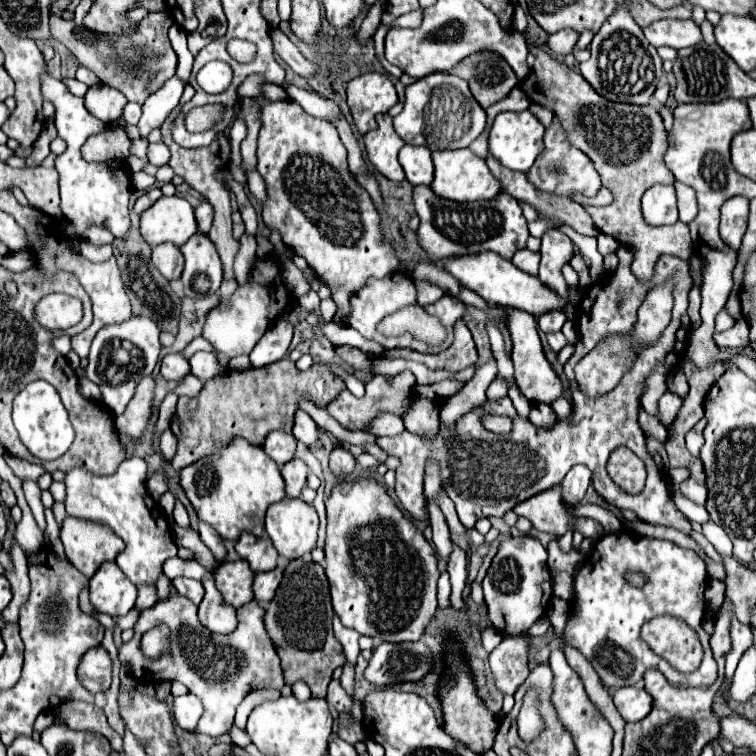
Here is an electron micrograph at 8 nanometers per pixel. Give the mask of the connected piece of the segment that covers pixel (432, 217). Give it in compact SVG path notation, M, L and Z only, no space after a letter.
M415 186L413 200L415 200L417 216L421 218L421 224L417 230L419 244L435 262L439 262L445 256L479 254L485 250L497 252L509 260L517 250L525 248L525 242L530 236L527 220L517 200L505 192L497 194L493 200L459 204L459 202L443 200L441 196L435 196L435 192L429 190L429 186Z

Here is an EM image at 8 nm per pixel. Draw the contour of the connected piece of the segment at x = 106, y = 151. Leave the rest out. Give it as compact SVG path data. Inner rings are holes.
M109 124L103 132L89 136L81 152L87 162L127 160L131 156L131 138L121 126Z

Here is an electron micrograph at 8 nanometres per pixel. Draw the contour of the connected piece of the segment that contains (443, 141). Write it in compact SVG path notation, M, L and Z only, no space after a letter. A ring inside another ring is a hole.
M435 72L407 86L405 106L393 118L395 132L405 144L427 146L431 152L447 148L467 148L485 128L485 110L471 96L469 84L453 74Z

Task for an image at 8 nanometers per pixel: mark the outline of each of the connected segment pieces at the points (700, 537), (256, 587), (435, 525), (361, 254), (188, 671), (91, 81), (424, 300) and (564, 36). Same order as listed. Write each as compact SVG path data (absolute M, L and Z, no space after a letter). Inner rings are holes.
M692 530L690 536L699 545L702 546L702 548L704 549L705 553L710 558L713 559L713 556L719 556L719 558L721 558L721 556L719 555L719 553L717 553L717 551L715 550L715 548L713 547L713 545L705 538L705 536L702 533L695 532L695 531Z
M279 564L277 568L269 570L269 572L257 572L255 574L255 582L253 582L253 592L255 592L255 600L259 602L269 602L275 596L275 590L283 578L283 564Z
M429 502L429 512L431 512L431 528L433 528L433 544L437 550L437 556L445 562L449 562L449 554L453 550L453 542L449 536L447 522L443 518L443 512L435 502Z
M265 96L255 98L259 106L259 140L257 140L257 172L263 176L267 184L267 202L263 204L263 220L267 228L281 234L285 246L289 246L295 254L303 256L307 264L315 270L321 282L325 282L333 290L333 300L337 302L335 322L343 324L349 312L349 294L357 292L365 286L369 276L383 278L395 270L399 270L401 260L397 258L395 248L385 238L381 228L381 216L375 210L369 194L347 168L347 150L335 130L325 120L309 116L297 102L283 100L271 102Z
M173 596L169 600L157 602L155 606L143 610L139 616L139 622L135 624L135 636L131 638L131 642L125 642L119 648L119 660L121 660L121 664L131 668L131 674L139 684L149 684L149 682L159 682L159 680L183 682L189 688L189 692L193 692L195 696L199 696L203 700L203 706L205 706L205 712L197 724L197 732L207 734L207 736L221 736L231 728L235 708L241 704L241 700L251 690L255 690L257 686L269 686L269 688L277 688L277 690L283 688L279 656L277 656L277 652L265 632L265 626L263 626L265 610L259 608L259 604L255 600L251 600L247 606L241 606L237 610L239 624L227 636L209 634L199 622L181 624L179 628L183 634L177 632L177 614L189 614L189 612L197 612L197 608L195 608L195 604L191 604L191 600L187 600L183 596ZM161 622L171 628L173 656L163 658L159 662L151 662L149 658L145 658L141 654L139 642L141 642L141 636L149 628L153 628Z
M80 66L77 69L75 77L77 80L85 83L88 87L94 86L100 82L93 72L83 66Z
M417 280L415 286L417 286L417 302L419 302L421 306L433 304L433 302L437 302L437 300L445 294L439 286L435 286L435 284L427 282L427 280Z
M561 30L561 32L555 32L547 38L547 52L555 58L555 60L563 60L571 50L573 50L573 44L577 42L579 34L573 32L573 30Z

